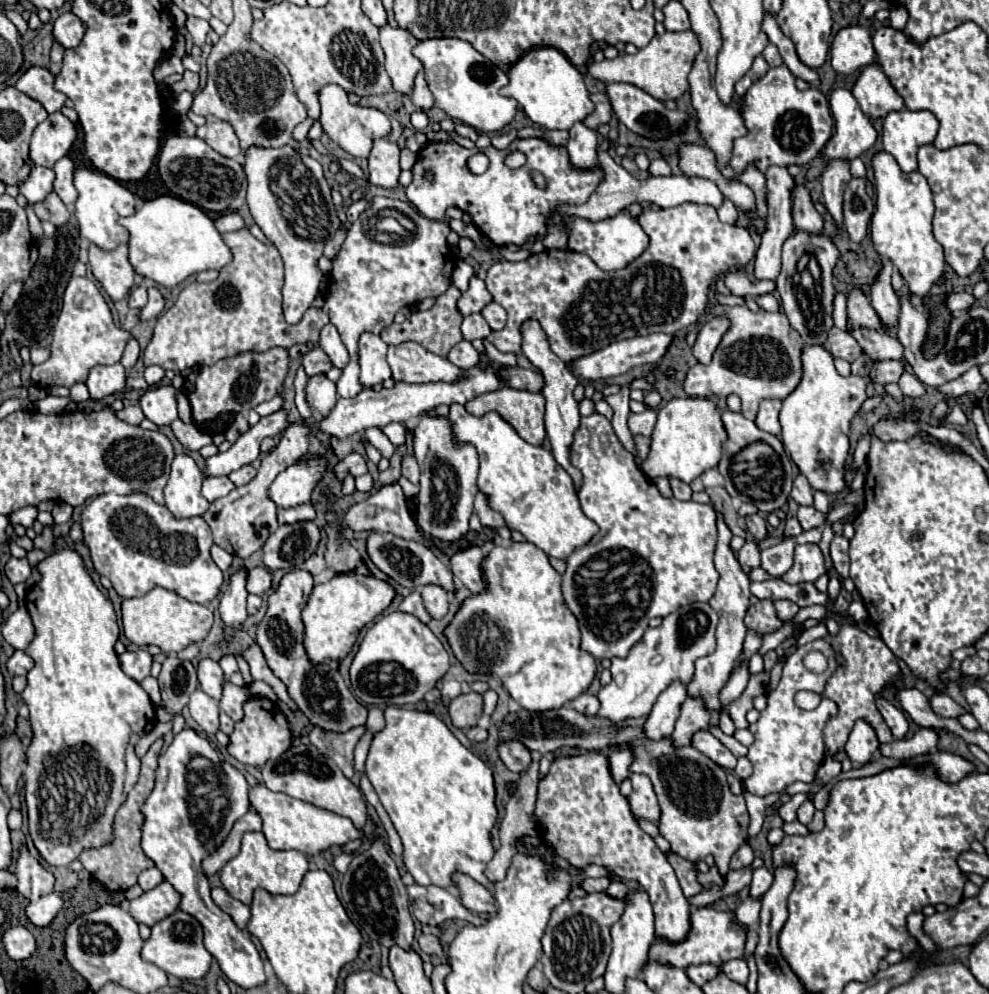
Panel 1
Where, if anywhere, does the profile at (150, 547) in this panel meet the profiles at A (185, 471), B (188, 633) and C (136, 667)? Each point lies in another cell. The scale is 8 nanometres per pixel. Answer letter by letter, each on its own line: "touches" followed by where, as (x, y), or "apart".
A: touches (180, 518)
B: touches (169, 590)
C: apart

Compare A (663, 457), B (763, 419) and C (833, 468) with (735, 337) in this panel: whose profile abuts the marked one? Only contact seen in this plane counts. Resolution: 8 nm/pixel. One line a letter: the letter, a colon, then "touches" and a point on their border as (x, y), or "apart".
A: touches (699, 397)
B: touches (762, 400)
C: touches (801, 374)

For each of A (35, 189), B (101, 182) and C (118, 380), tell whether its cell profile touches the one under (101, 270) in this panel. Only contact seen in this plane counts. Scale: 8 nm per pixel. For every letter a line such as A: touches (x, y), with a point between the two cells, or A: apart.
A: apart
B: touches (106, 250)
C: apart

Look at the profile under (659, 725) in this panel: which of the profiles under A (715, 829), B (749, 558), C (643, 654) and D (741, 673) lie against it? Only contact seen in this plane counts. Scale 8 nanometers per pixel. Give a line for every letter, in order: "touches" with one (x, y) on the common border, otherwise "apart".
A: touches (657, 741)
B: apart
C: touches (662, 692)
D: apart

